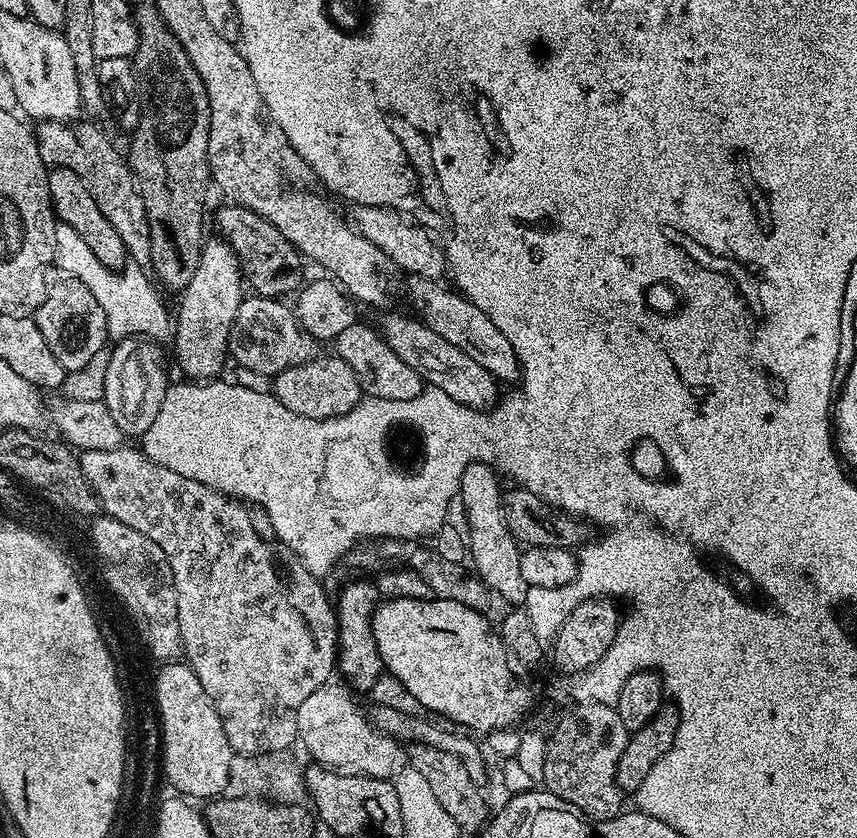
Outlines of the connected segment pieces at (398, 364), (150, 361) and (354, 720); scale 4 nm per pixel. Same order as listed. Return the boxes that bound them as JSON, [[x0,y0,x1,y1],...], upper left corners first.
[[334,322,426,402],[104,338,170,438],[296,682,402,780]]

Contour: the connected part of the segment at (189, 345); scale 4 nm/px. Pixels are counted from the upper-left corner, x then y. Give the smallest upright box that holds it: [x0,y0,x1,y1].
[174,238,242,382]

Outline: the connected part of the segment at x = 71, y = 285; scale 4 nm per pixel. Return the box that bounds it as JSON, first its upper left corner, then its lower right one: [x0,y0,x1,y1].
[34,279,109,373]

